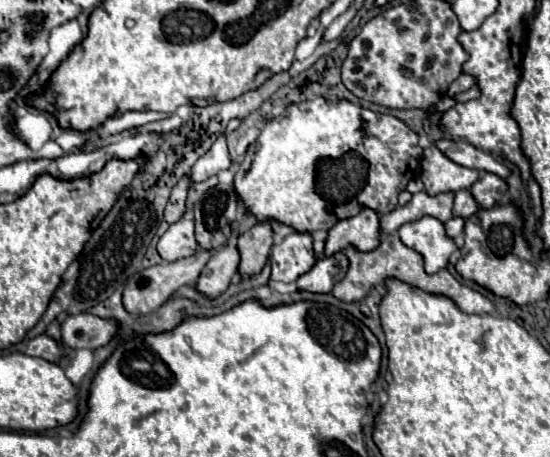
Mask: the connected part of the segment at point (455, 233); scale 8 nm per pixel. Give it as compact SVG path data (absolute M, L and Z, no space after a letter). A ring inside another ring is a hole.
M460 216L450 218L444 226L446 226L446 234L452 240L456 240L458 244L462 244L462 240L464 240L464 218L460 218Z

